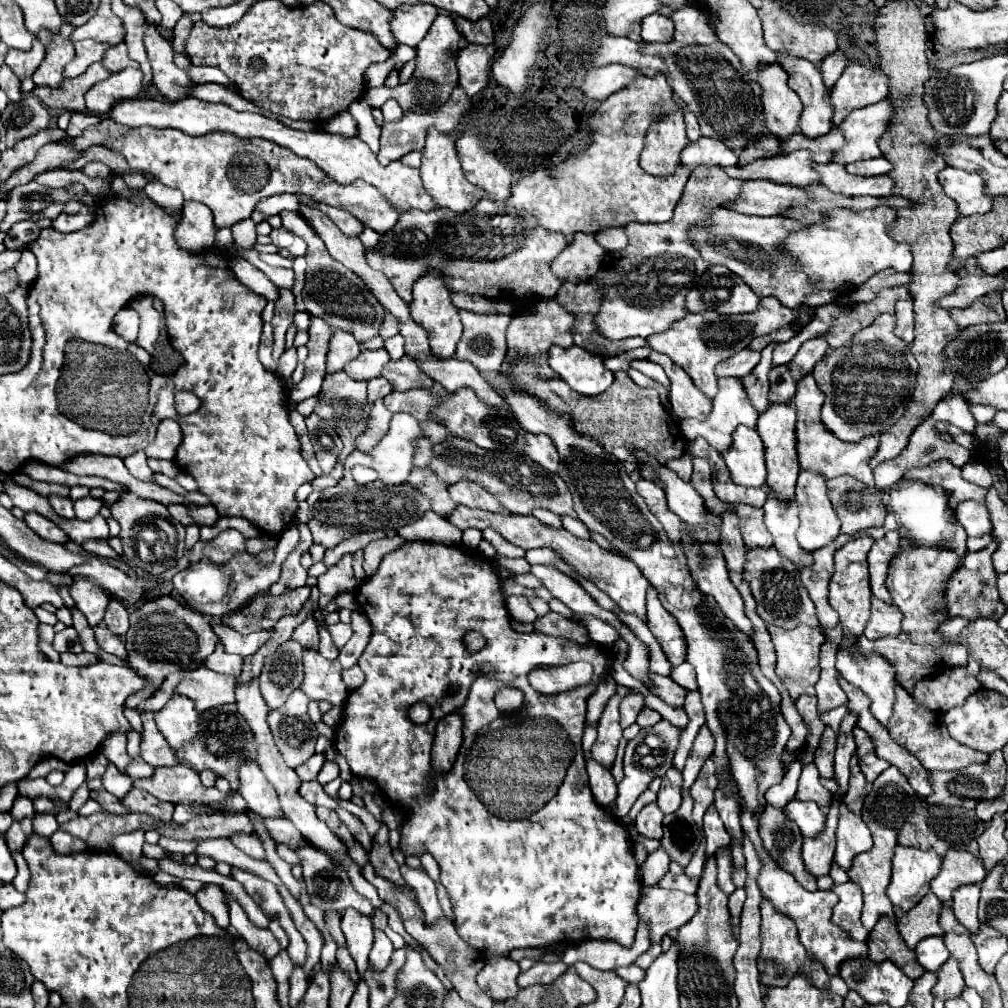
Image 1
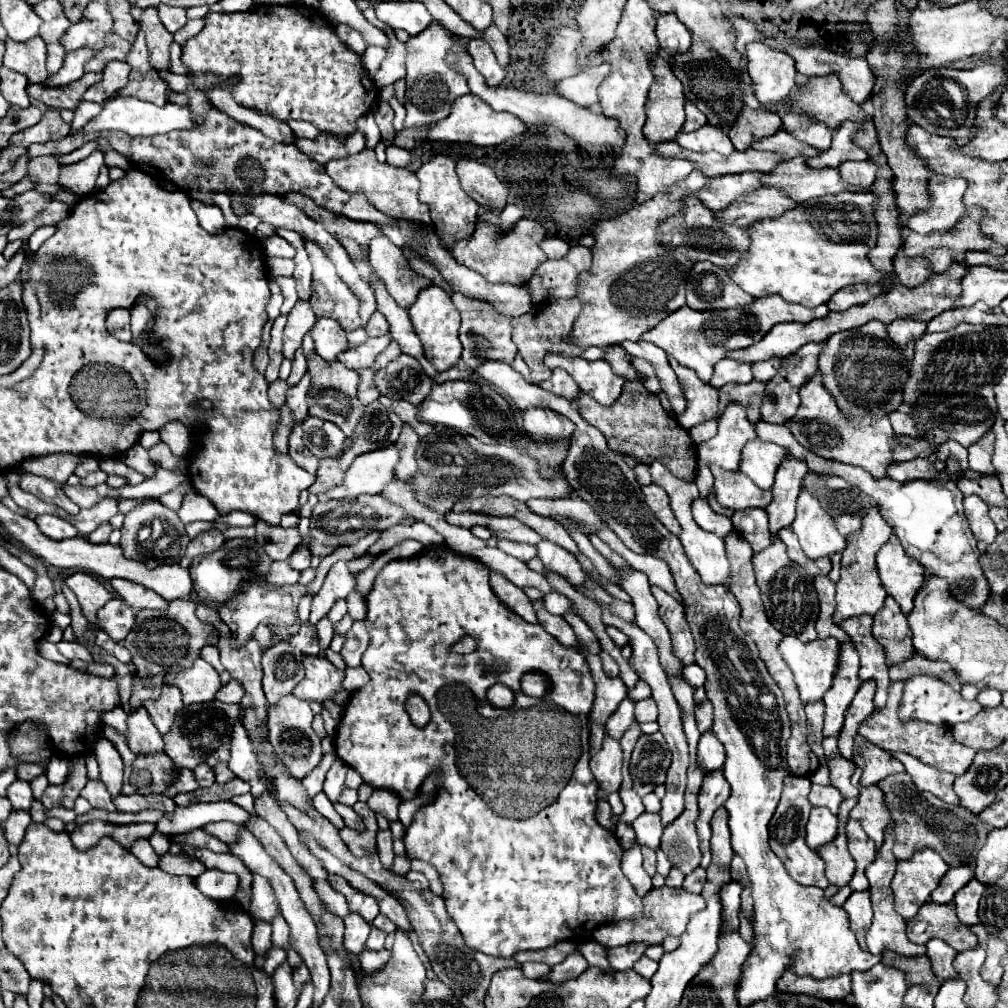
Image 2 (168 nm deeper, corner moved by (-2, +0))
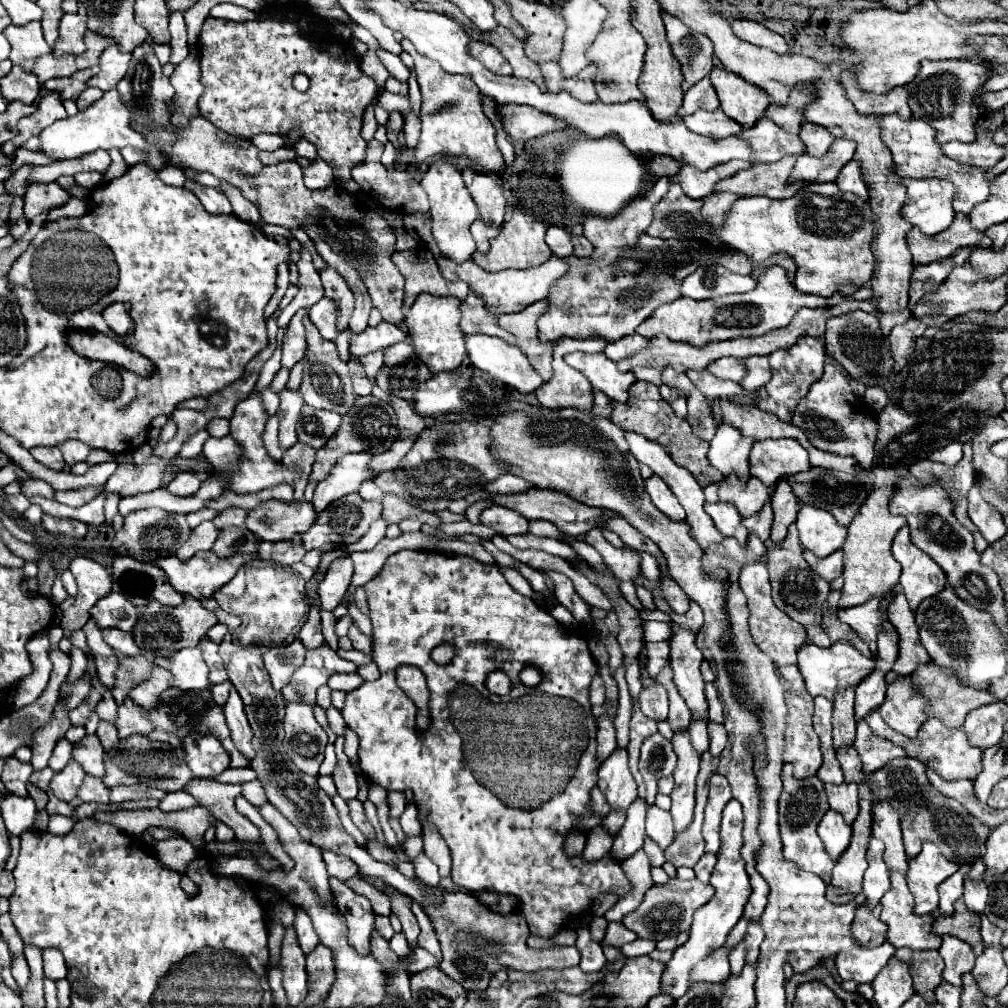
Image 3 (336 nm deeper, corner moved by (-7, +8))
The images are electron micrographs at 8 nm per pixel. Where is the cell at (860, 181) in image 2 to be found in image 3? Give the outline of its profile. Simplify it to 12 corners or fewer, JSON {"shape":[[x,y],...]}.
{"shape":[[856,160],[840,170],[834,184],[868,200],[868,188]]}

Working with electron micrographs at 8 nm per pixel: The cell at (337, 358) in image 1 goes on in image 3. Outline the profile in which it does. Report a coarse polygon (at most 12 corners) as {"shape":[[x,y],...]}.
{"shape":[[326,296],[308,310],[310,320],[328,340],[336,328],[336,304]]}

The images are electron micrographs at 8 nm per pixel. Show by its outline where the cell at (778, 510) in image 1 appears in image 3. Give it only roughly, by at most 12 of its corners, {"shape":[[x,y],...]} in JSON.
{"shape":[[842,550],[816,558],[804,552],[808,566],[832,582],[842,574]]}

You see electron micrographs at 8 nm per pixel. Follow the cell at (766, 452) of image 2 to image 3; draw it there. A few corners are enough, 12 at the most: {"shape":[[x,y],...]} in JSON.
{"shape":[[760,440],[750,476],[766,486],[810,470],[798,440]]}

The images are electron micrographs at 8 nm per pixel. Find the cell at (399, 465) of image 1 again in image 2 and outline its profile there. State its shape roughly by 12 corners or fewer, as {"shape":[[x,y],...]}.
{"shape":[[397,444],[361,454],[343,484],[319,494],[381,494],[399,462]]}

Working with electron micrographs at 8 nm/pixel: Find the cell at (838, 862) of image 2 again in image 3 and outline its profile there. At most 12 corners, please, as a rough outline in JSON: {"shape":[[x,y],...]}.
{"shape":[[860,800],[852,842],[834,864],[832,886],[856,896],[868,868],[872,802]]}

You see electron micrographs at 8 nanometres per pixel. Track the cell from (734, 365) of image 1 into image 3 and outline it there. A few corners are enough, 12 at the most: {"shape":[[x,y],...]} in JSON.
{"shape":[[720,358],[708,370],[722,378],[740,382],[746,368],[736,358]]}

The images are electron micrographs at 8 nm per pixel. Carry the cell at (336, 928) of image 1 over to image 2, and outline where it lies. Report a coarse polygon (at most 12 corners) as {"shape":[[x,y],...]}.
{"shape":[[313,880],[321,904],[343,920],[349,914],[345,898],[327,884]]}

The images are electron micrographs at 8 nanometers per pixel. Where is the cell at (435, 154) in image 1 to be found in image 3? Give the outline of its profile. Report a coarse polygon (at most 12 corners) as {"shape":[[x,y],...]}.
{"shape":[[438,160],[420,184],[444,258],[470,260],[476,208],[460,172]]}

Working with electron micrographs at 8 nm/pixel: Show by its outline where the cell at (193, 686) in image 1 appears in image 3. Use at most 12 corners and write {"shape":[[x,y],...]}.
{"shape":[[200,648],[154,656],[182,690],[208,688]]}

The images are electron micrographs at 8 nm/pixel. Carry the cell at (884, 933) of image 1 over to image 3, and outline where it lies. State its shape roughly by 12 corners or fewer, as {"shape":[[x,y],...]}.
{"shape":[[896,950],[910,966],[914,990],[934,1004],[944,960],[936,950]]}

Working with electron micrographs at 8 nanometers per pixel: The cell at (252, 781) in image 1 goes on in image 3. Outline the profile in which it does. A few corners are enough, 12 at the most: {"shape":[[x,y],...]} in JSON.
{"shape":[[232,686],[224,716],[236,748],[254,758],[252,728]]}

